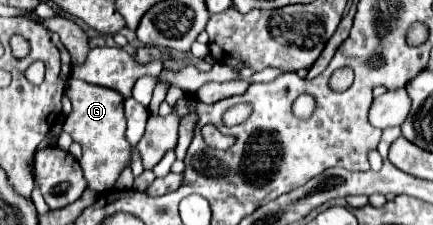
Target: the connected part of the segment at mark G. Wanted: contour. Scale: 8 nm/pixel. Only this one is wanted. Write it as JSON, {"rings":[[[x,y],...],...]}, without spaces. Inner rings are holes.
{"rings":[[[69,78],[65,94],[71,98],[73,110],[63,122],[63,132],[69,132],[71,138],[79,142],[83,148],[83,156],[79,164],[89,182],[89,188],[95,192],[111,190],[123,168],[127,168],[133,160],[133,146],[125,138],[125,128],[127,128],[127,120],[123,112],[125,98],[117,90],[87,84],[77,78]]]}

